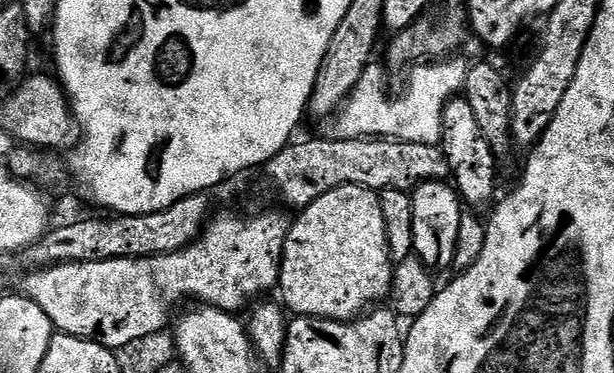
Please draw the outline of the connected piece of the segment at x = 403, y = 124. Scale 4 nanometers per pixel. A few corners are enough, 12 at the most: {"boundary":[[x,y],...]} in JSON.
{"boundary":[[459,55],[418,63],[386,94],[371,63],[329,122],[336,139],[438,145],[466,87]]}

